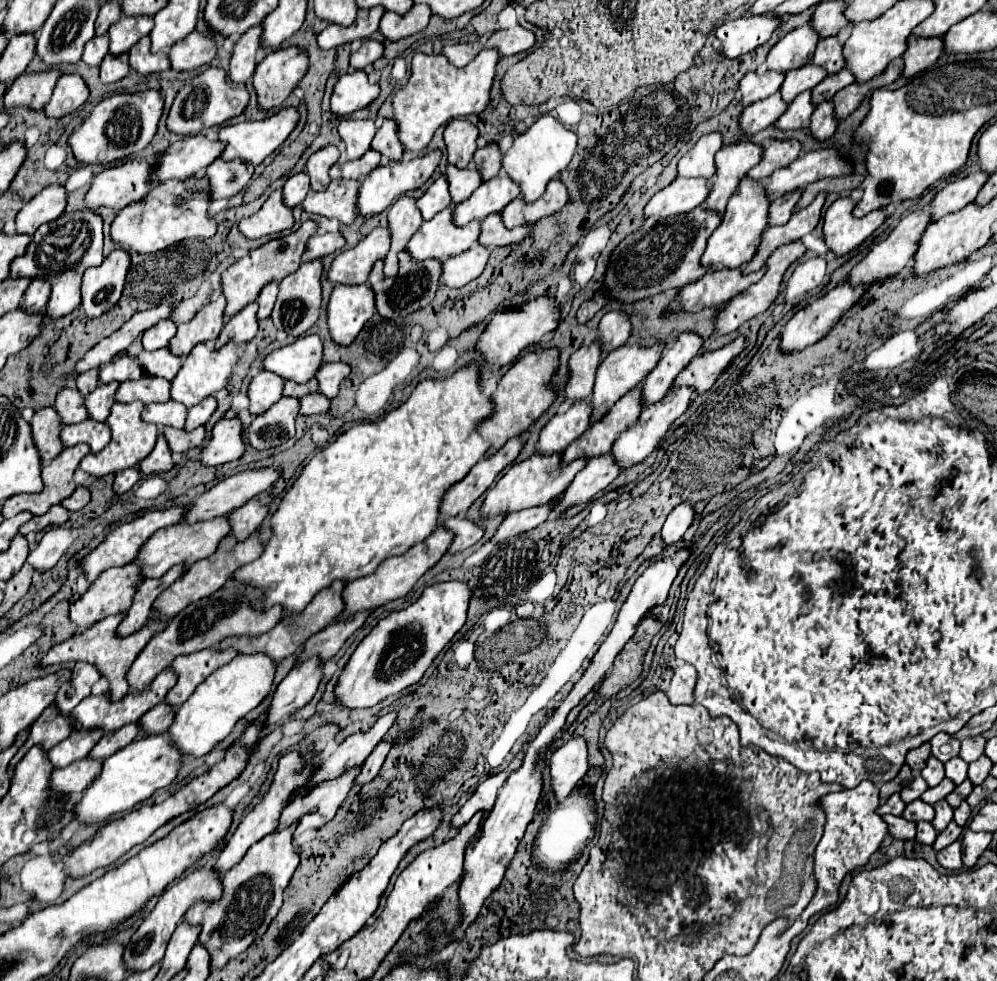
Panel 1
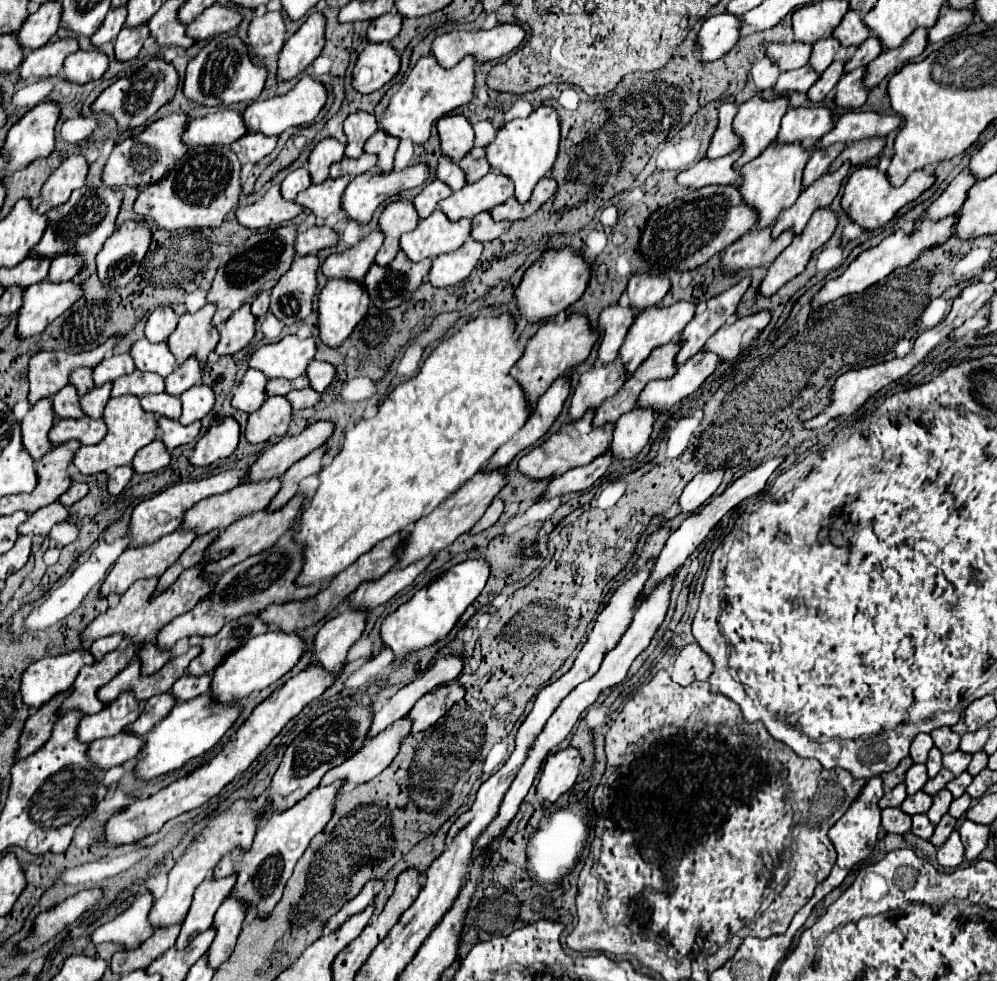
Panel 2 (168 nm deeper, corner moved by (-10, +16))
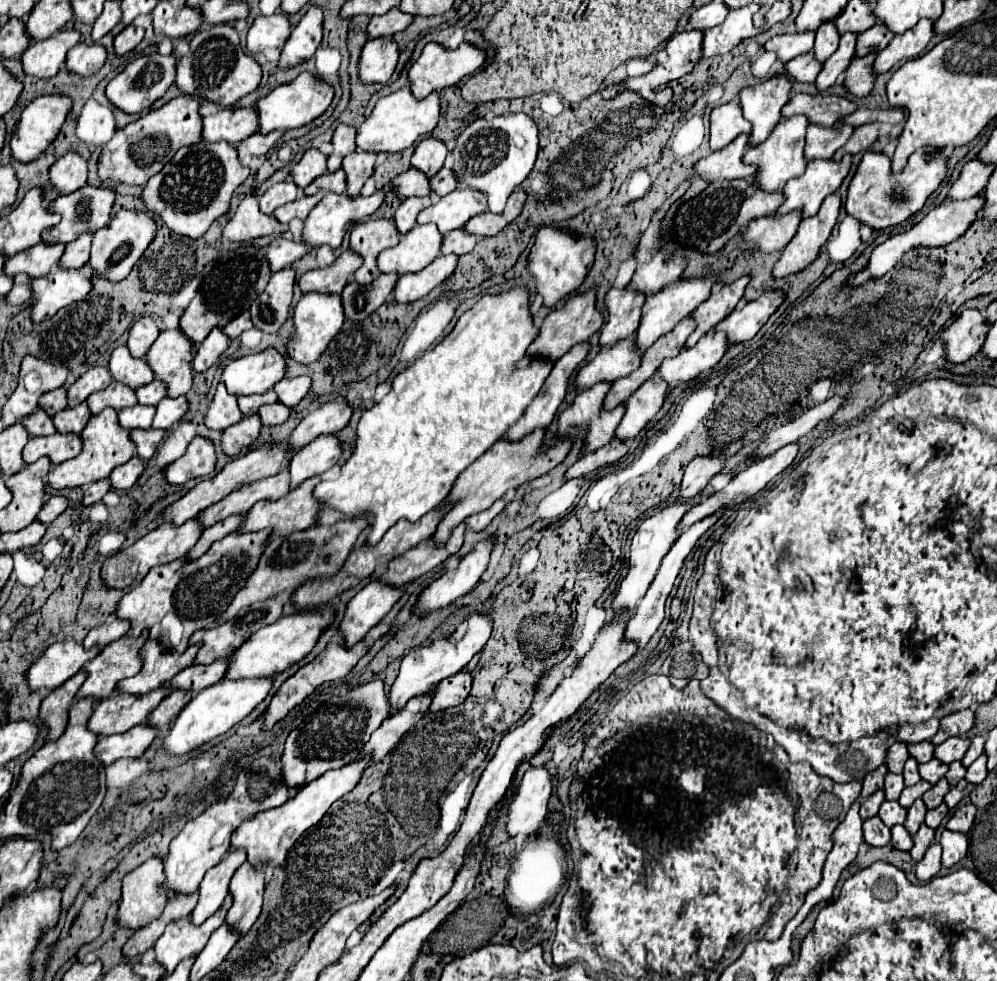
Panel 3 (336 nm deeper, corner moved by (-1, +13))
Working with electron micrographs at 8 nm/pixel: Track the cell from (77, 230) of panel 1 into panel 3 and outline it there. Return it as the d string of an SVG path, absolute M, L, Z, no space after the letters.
M85 185L71 195L61 195L49 203L49 213L59 213L61 223L49 237L51 243L69 243L83 233L95 233L111 219L111 207L115 203L113 189Z

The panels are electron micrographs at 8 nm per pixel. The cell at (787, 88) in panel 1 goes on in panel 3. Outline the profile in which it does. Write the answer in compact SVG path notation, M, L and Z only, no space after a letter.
M827 21L823 23L817 33L815 33L815 47L813 47L813 57L823 63L827 61L833 53L835 53L835 47L839 45L839 33L835 31L835 23L833 21Z

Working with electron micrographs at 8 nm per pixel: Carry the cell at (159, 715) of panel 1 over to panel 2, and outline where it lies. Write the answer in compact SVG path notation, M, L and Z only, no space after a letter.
M184 674L182 678L178 678L172 686L172 694L186 702L186 700L192 700L204 692L210 690L210 682L212 682L212 676L192 676L192 674Z

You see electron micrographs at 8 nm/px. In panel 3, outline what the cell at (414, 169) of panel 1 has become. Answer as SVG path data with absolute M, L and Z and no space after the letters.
M375 191L369 197L349 197L347 193L339 195L339 193L325 193L325 197L321 199L321 203L311 211L311 215L305 221L305 229L303 229L303 241L311 247L321 247L321 245L331 245L333 249L337 249L345 235L349 233L349 229L359 223L361 219L369 217L373 211L377 211L381 207L381 203L385 201L385 193L383 191Z

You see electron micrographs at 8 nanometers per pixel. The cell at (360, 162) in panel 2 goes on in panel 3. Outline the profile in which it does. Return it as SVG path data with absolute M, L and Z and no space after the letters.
M335 171L335 173L327 173L319 179L319 187L325 191L335 191L335 193L343 193L347 189L347 177L345 171Z

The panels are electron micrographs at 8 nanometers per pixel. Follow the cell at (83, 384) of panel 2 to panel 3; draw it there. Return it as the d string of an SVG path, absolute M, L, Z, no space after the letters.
M57 387L53 391L47 391L43 399L39 399L39 407L47 409L47 413L51 415L65 409L67 407L67 387Z

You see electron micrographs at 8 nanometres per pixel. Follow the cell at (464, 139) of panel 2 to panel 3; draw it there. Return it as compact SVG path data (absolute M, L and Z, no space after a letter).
M425 137L415 149L415 153L411 157L411 165L419 167L423 173L433 177L443 167L447 153L449 153L449 149L447 149L445 141L435 139L435 137Z

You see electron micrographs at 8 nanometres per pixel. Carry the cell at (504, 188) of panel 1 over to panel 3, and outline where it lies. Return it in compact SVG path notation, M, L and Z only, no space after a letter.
M463 187L441 197L435 205L423 209L417 217L417 223L435 223L445 235L453 229L461 229L473 215L483 211L487 211L487 195L477 189Z

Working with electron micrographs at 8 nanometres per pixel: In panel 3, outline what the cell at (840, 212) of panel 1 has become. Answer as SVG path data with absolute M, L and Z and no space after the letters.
M867 151L857 167L857 173L853 175L849 189L847 189L847 201L845 201L845 211L847 215L855 217L863 225L871 229L885 229L889 225L897 225L917 213L927 197L937 189L937 185L943 181L947 171L945 159L931 151L915 151L911 155L907 167L893 175L891 173L891 161L883 153L871 153Z

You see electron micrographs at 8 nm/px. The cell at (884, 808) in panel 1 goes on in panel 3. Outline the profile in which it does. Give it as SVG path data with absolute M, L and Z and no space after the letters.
M883 789L875 791L875 795L871 795L869 799L865 799L865 801L861 803L861 817L863 817L863 819L875 817L875 815L879 813L879 807L881 807L883 801L885 801L885 793L883 793Z

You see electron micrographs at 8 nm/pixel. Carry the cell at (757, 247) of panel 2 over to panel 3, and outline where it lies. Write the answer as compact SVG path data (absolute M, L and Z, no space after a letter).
M791 211L783 217L763 217L749 223L749 227L743 231L743 239L757 245L763 253L775 253L781 251L791 237L797 233L801 219L799 211Z

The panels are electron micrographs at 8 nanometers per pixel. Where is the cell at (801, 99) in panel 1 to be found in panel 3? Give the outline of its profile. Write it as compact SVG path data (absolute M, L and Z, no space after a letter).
M851 33L841 35L837 51L823 63L823 69L815 81L819 93L829 89L835 83L835 79L847 69L847 65L853 59L853 53L855 53L855 39L857 39L857 35L851 35Z

